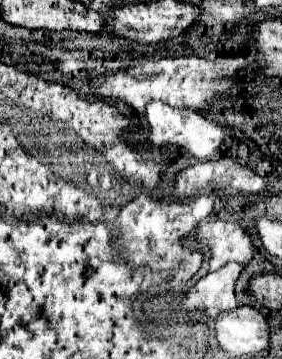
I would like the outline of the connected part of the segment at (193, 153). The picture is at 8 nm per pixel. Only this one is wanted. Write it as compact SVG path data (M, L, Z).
M152 101L146 107L146 121L150 125L150 131L148 131L148 141L152 143L150 149L164 149L168 145L178 151L186 151L190 157L196 157L200 161L210 159L220 149L226 137L224 129L216 121L204 119L200 113L192 109L176 109L162 101Z

